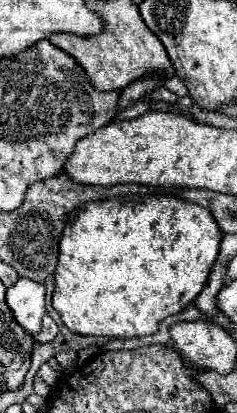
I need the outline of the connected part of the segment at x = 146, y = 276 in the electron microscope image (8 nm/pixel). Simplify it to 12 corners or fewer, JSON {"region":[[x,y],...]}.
{"region":[[171,196],[69,216],[53,308],[139,338],[207,284],[221,234]]}

